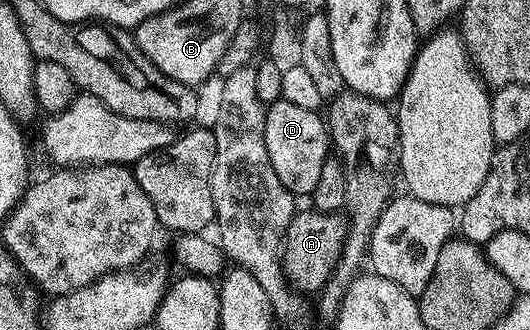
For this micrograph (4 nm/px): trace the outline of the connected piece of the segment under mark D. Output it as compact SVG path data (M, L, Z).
M284 99L268 102L265 110L265 142L271 167L275 167L279 183L294 195L311 195L315 191L315 183L319 183L323 163L331 151L327 121L319 114L317 109L299 107Z

